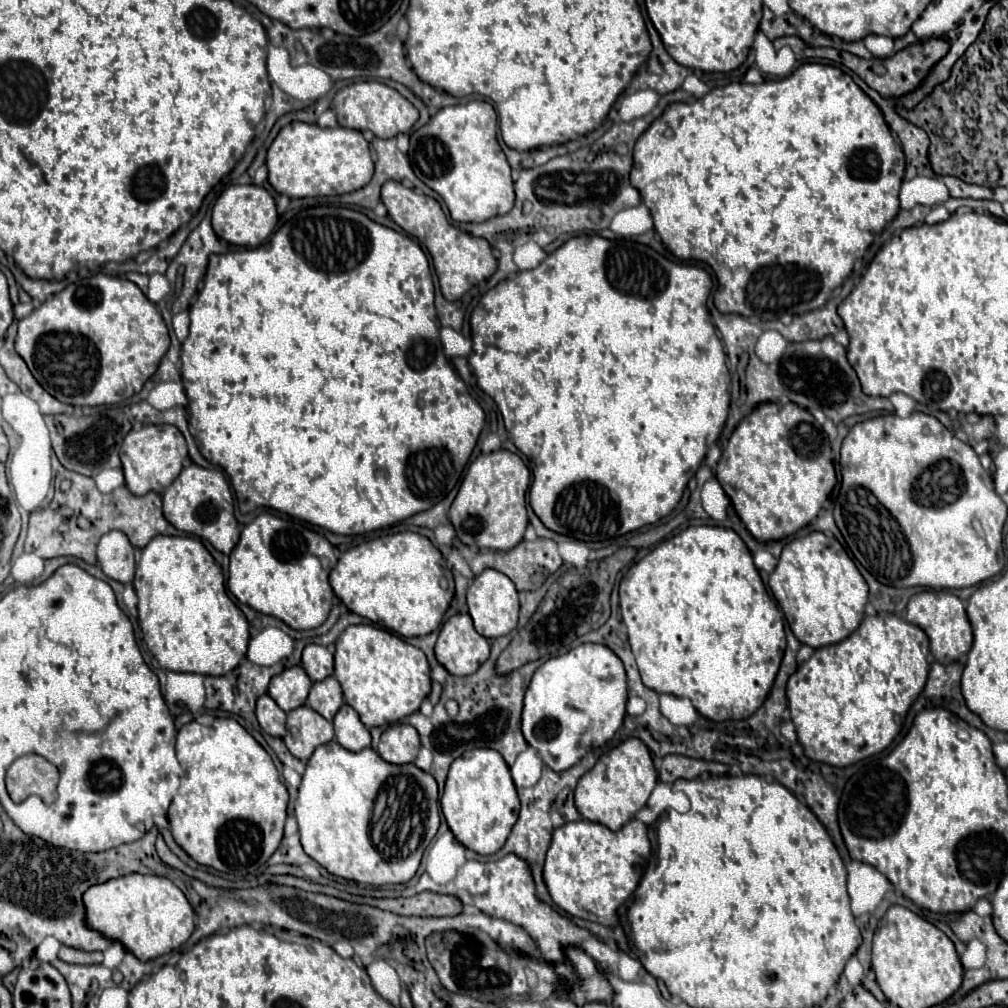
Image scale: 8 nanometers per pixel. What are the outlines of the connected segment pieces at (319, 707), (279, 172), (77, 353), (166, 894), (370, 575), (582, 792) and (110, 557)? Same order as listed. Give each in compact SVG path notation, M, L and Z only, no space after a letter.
M328 676L326 680L314 682L310 696L308 696L308 706L314 708L318 714L322 714L326 720L332 720L340 706L344 704L342 688L334 676Z
M292 122L280 130L266 156L268 182L280 194L290 198L334 196L364 188L372 174L374 162L370 148L358 130L350 128L320 128L316 124Z
M96 274L82 284L70 284L60 294L44 300L30 316L18 322L16 336L16 352L24 358L38 384L56 400L72 406L118 404L138 394L158 370L168 346L168 328L158 308L130 280L106 274Z
M126 874L108 882L90 886L84 892L84 910L88 928L120 942L140 962L154 960L180 948L194 930L194 910L182 890L162 876Z
M398 532L346 550L330 572L330 586L346 608L402 638L434 632L454 596L454 576L434 544L416 532Z
M626 738L578 780L578 786L574 790L574 800L578 812L586 820L600 822L610 830L620 830L646 806L656 784L658 784L658 774L654 770L652 756L646 744L640 738Z
M112 530L98 542L98 564L102 572L116 582L132 582L134 578L134 548L126 534Z

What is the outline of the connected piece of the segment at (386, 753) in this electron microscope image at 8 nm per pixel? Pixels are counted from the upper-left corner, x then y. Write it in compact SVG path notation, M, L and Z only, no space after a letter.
M392 724L382 732L378 754L390 764L410 764L420 750L418 732L410 724Z

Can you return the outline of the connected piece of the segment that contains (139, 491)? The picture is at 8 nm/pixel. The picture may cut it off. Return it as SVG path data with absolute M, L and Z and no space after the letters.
M150 424L150 426L142 426L138 430L130 430L120 448L120 460L122 460L122 470L126 476L126 488L136 496L144 496L148 492L162 494L164 488L170 486L174 482L174 478L180 474L186 458L188 458L186 440L176 426Z

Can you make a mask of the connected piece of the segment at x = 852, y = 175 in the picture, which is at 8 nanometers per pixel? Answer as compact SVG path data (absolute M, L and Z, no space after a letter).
M802 64L790 76L782 80L766 80L762 84L734 82L724 88L714 88L704 98L692 104L674 102L666 106L660 118L638 138L634 146L634 166L630 170L630 182L640 192L642 202L652 214L654 230L668 246L668 250L682 260L706 262L718 276L720 294L714 296L714 306L722 314L758 316L760 320L778 320L782 314L806 314L826 304L832 290L842 286L844 278L854 268L854 262L868 250L874 236L882 232L898 210L898 190L904 176L904 154L888 124L884 122L878 106L856 86L856 82L836 66L826 64Z

